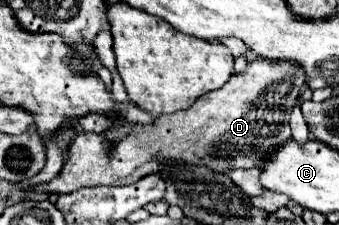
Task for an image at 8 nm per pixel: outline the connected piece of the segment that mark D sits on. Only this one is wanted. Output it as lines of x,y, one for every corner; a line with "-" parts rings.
258,57
242,71
228,79
228,83
216,91
200,97
188,111
160,115
152,125
134,123
134,129
122,125
118,129
110,129
108,133
78,133
78,137
70,143
64,167
56,179
50,183
38,185
38,191
50,193
70,193
80,187
96,187
96,185
130,185
150,173
156,173
160,167
160,159
176,159
192,165
206,165
214,171
228,169
248,169
260,167
264,161
264,153
272,153
276,145
284,145
284,141
292,139
290,135
290,113
298,105
302,89
306,85
304,71
296,61
272,61

